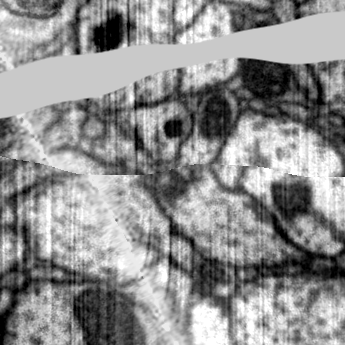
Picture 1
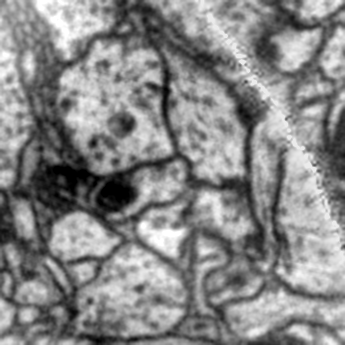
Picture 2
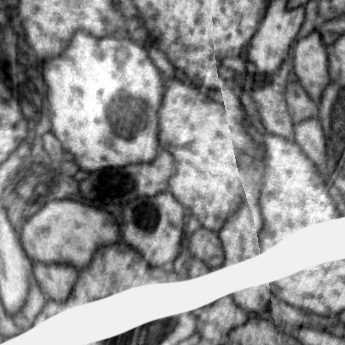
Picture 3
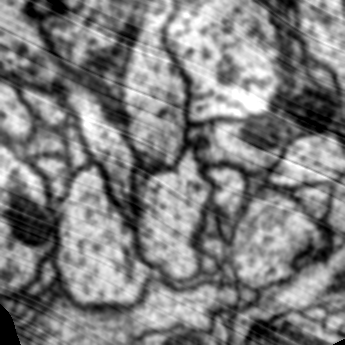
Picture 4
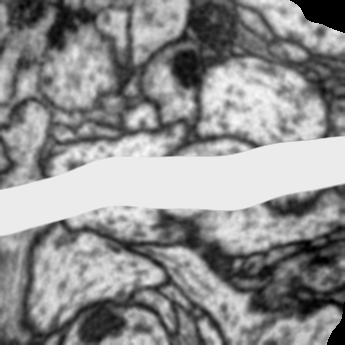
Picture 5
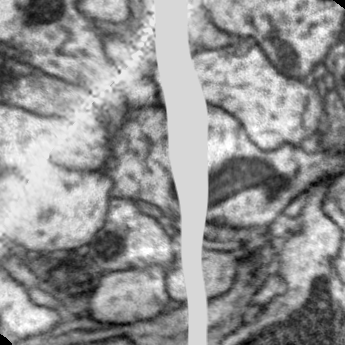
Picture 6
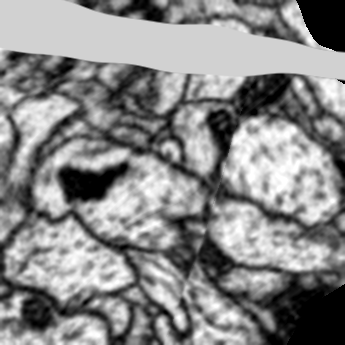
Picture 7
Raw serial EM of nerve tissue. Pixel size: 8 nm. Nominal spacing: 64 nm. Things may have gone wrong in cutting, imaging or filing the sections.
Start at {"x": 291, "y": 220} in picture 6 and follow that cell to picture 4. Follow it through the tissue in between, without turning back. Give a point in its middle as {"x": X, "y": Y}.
{"x": 208, "y": 265}

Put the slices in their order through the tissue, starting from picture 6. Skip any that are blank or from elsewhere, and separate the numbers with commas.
6, 7, 5, 4, 2, 1, 3

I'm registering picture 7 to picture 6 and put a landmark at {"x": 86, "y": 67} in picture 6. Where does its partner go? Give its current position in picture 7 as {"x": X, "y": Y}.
{"x": 208, "y": 304}

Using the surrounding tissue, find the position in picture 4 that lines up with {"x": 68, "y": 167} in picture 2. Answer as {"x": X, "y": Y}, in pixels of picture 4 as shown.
{"x": 293, "y": 97}

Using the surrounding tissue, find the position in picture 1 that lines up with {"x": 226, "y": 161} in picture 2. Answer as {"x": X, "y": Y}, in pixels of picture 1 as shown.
{"x": 199, "y": 211}

